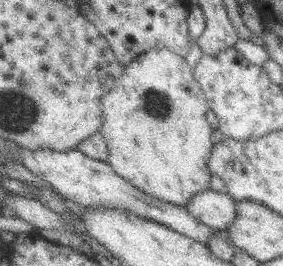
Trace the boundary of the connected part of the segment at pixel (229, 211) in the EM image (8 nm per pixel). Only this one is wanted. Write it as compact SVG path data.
M209 189L193 197L187 209L201 223L217 230L227 230L237 221L237 201L227 192Z

